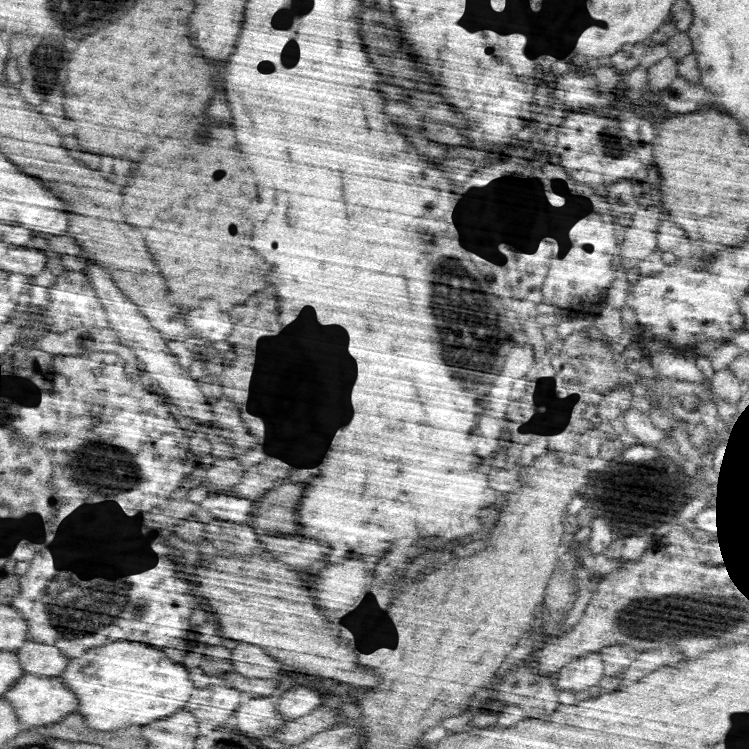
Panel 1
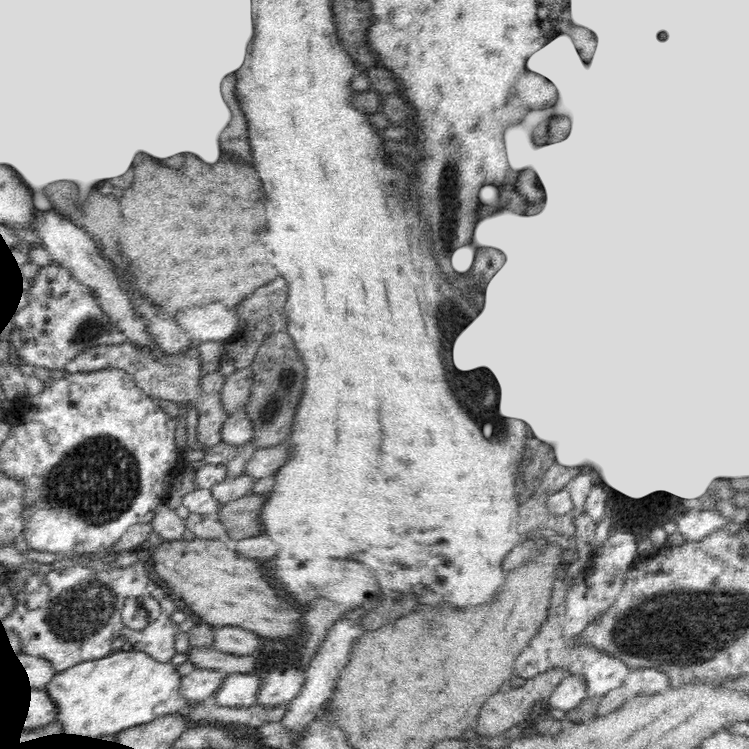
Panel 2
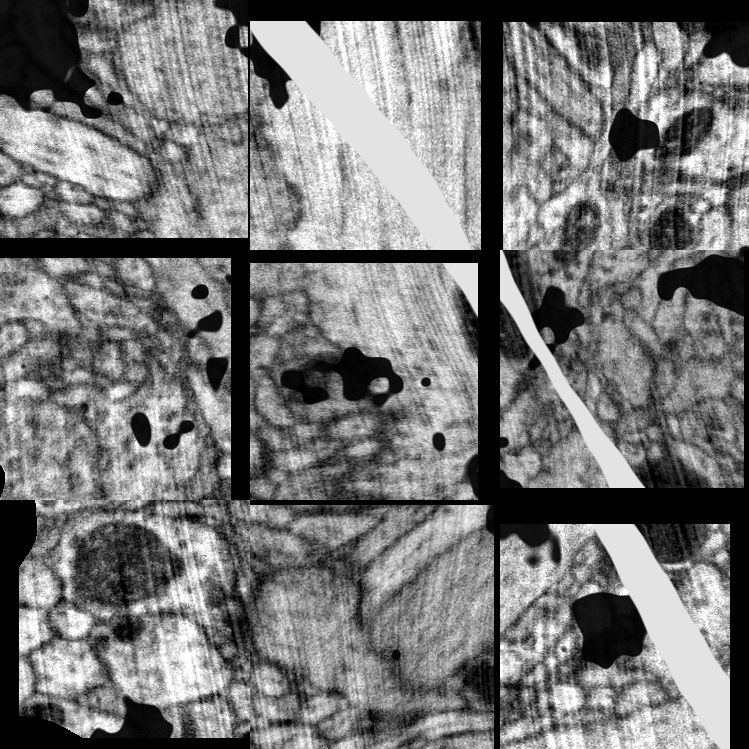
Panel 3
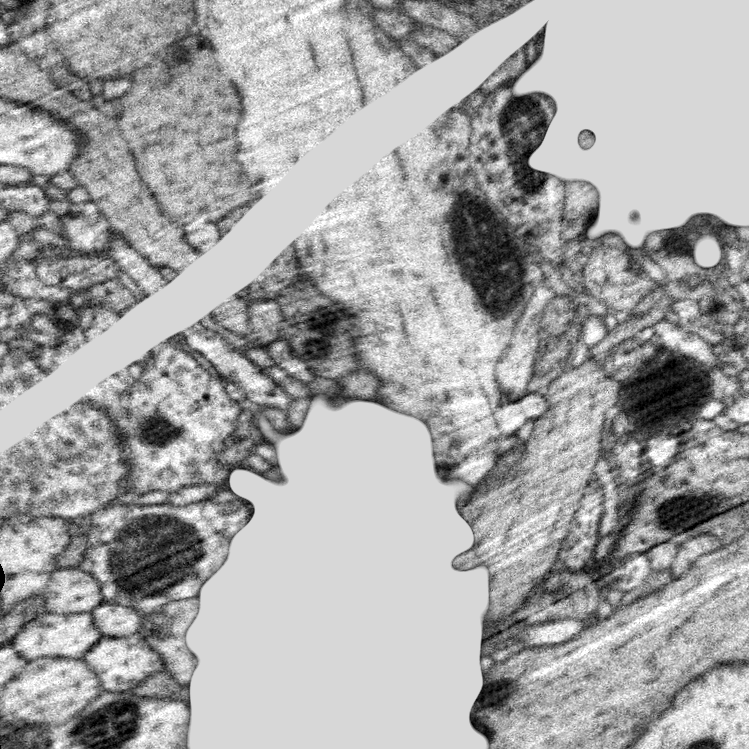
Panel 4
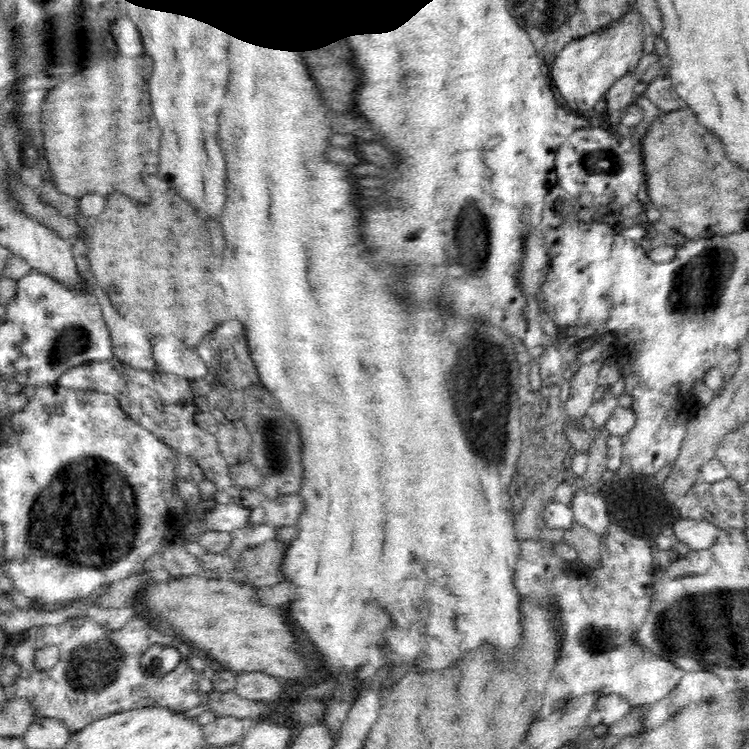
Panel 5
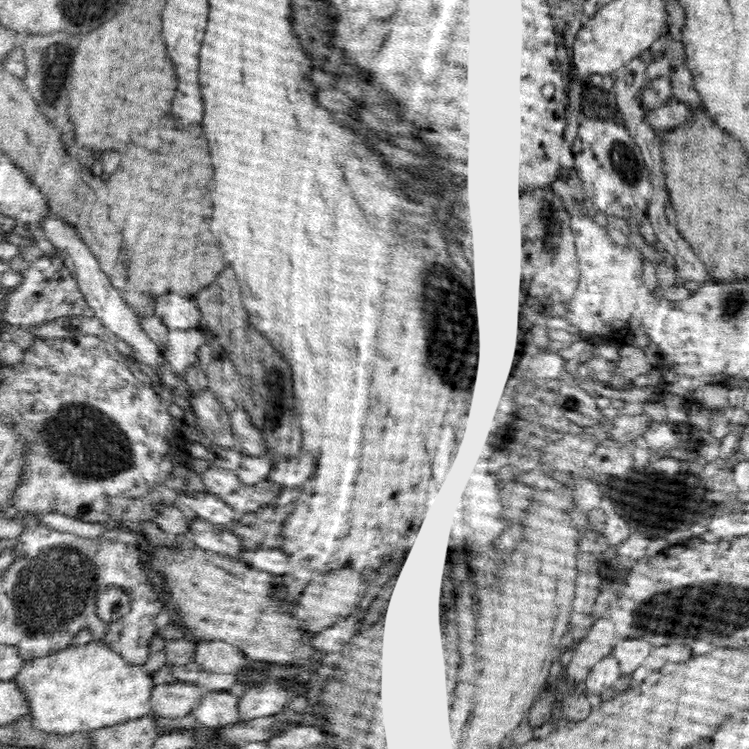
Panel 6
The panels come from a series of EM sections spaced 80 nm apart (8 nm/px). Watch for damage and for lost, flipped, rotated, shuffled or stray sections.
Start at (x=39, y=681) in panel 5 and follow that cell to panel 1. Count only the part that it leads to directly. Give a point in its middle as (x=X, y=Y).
(x=78, y=599)

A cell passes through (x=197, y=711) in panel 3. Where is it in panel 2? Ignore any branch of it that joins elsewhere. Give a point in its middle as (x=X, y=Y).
(x=148, y=745)

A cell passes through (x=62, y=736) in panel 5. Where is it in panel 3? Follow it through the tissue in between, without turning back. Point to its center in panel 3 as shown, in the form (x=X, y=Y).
(x=74, y=622)

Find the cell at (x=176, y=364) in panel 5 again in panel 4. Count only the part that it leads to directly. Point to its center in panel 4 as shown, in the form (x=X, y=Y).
(x=205, y=235)

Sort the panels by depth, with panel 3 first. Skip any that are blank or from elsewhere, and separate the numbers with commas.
3, 4, 1, 6, 2, 5

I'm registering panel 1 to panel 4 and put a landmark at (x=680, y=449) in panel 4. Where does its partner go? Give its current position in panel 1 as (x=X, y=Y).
(x=654, y=552)

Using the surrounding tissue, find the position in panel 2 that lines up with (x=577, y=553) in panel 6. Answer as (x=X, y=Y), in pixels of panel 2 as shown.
(x=564, y=566)

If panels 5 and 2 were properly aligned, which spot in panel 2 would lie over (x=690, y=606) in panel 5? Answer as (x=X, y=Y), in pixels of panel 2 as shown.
(x=656, y=605)

